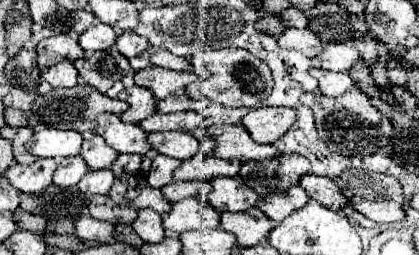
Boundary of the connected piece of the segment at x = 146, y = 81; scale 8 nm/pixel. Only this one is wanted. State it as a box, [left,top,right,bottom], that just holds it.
[135,67,197,99]

